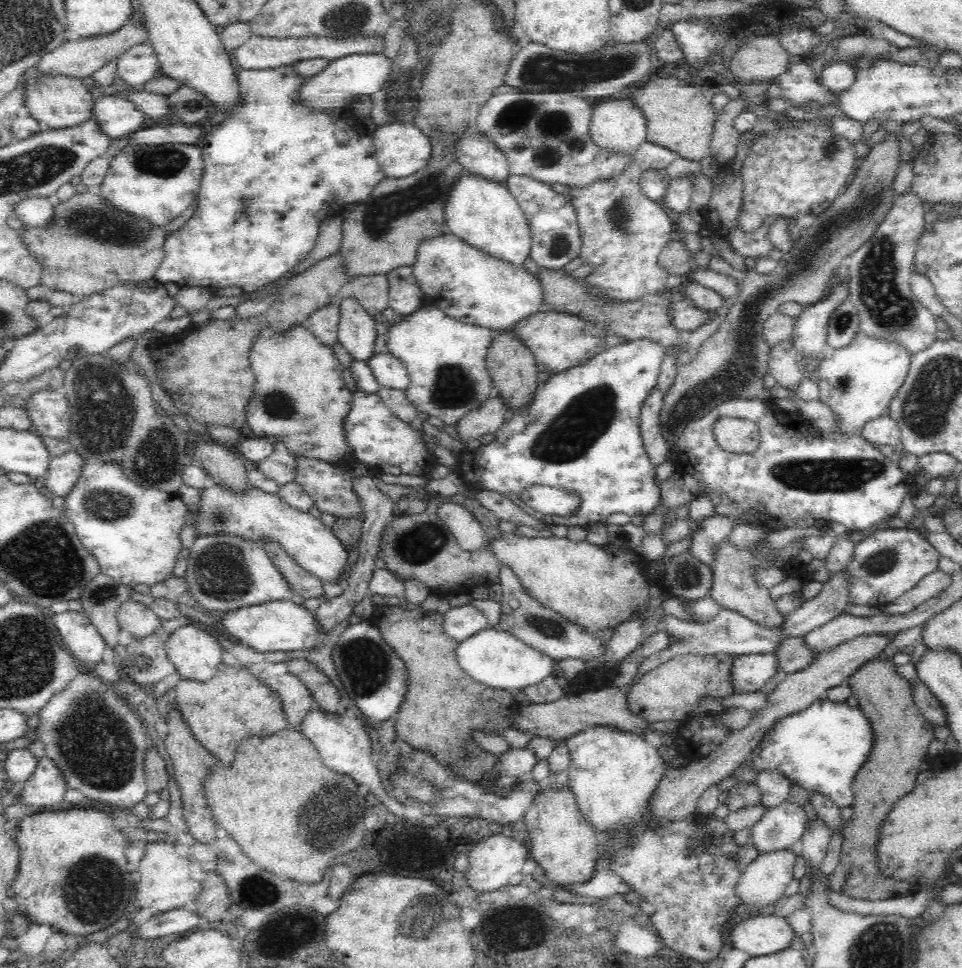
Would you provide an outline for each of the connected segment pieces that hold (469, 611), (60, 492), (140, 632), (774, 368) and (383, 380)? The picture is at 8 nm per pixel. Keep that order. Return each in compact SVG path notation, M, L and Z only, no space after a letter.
M472 605L450 608L442 617L442 629L446 636L460 641L488 628L487 617Z
M70 450L60 456L51 457L44 476L44 488L53 496L65 497L72 484L78 481L81 467L86 459Z
M130 598L121 605L117 613L119 628L129 632L134 639L151 635L161 628L161 619L148 606Z
M792 341L782 342L771 347L768 374L776 380L775 384L796 391L803 380L803 368L796 363L796 351Z
M390 353L374 354L367 364L380 387L394 390L405 390L410 387L410 376L404 364Z

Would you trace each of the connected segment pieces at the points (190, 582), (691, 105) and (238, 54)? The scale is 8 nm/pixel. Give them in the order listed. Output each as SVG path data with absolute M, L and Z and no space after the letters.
M228 535L196 537L189 555L184 579L190 596L208 610L235 610L254 604L283 600L290 592L282 573L265 553L263 545L240 537Z
M648 86L634 92L626 92L636 107L640 108L647 124L646 141L662 145L677 152L688 160L702 160L710 155L710 141L717 113L712 105L704 99L702 88L696 86Z
M252 35L240 48L234 50L234 56L239 68L246 70L266 70L279 66L288 66L306 60L306 58L325 58L336 60L351 54L380 54L382 53L382 39L380 37L346 37L332 39L326 37L302 38L268 38Z

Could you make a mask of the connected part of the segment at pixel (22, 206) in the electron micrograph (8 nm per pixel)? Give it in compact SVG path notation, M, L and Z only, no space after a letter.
M30 197L19 200L14 212L27 227L46 228L53 223L54 207L48 197Z

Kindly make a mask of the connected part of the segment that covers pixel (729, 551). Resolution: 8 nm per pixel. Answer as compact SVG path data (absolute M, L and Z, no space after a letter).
M728 539L721 542L715 552L713 567L713 584L709 595L721 608L740 613L741 616L753 620L762 626L778 628L784 624L785 617L778 612L774 600L772 600L770 590L764 586L758 586L754 580L754 568L756 566L767 566L766 561L756 559L752 553L746 549L738 549L728 543Z

